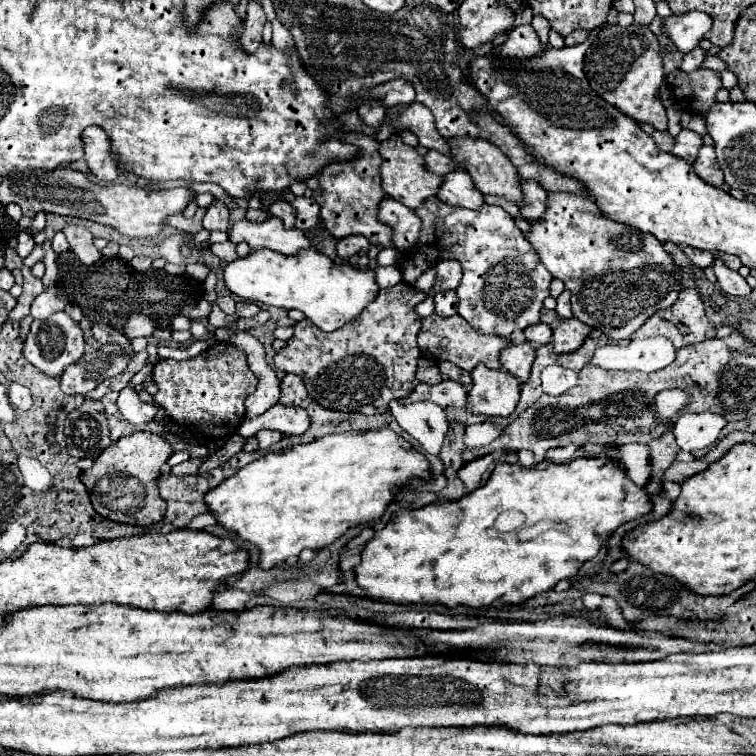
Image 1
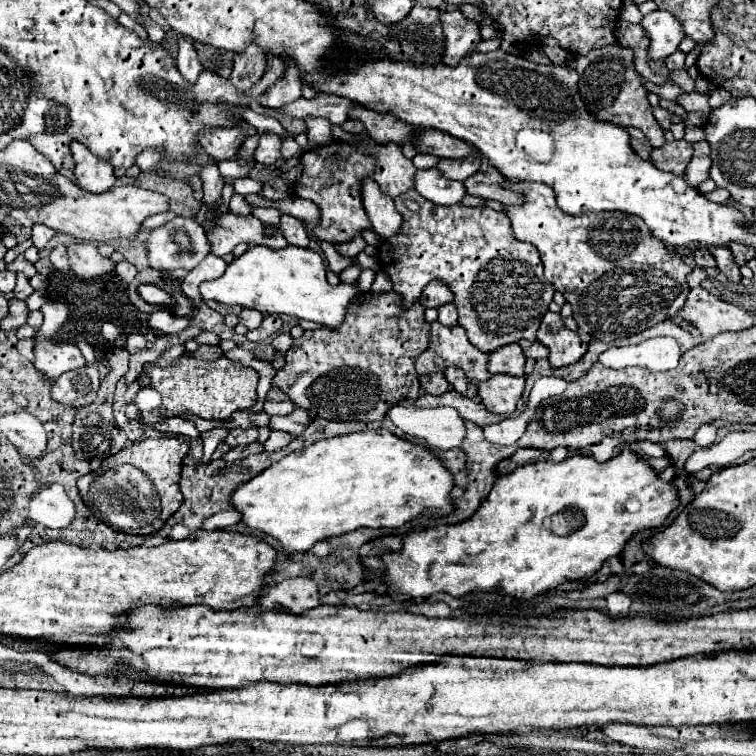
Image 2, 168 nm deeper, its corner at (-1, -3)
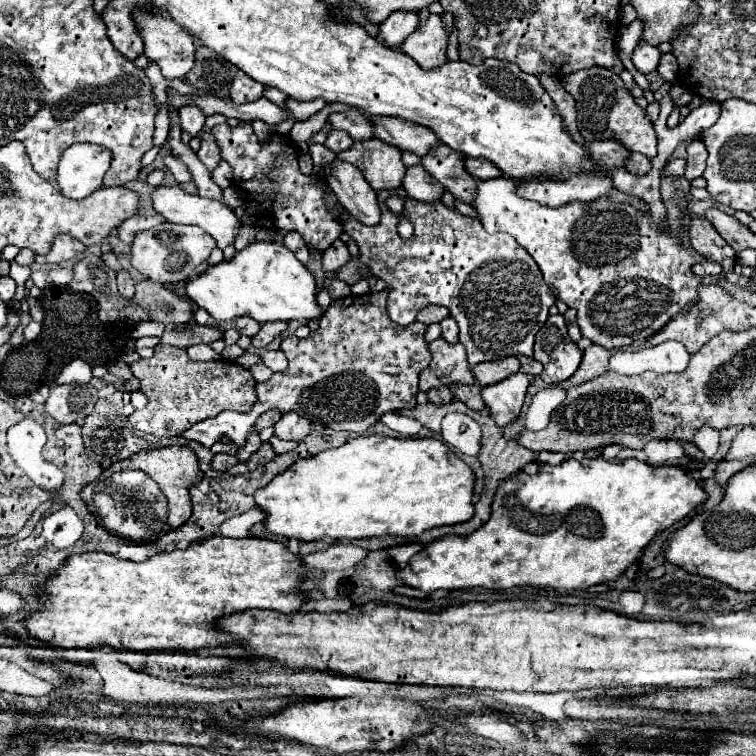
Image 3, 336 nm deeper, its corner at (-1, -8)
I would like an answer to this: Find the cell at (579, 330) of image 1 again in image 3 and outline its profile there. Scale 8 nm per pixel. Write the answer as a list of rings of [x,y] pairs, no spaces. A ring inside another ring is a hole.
[[[561,314],[549,316],[543,328],[535,336],[535,360],[539,360],[545,368],[541,378],[545,384],[557,384],[573,376],[573,372],[581,364],[583,352],[571,342],[567,334],[567,326]]]

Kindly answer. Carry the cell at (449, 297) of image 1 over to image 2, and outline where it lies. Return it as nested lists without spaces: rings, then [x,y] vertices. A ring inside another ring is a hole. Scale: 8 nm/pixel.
[[[447,303],[447,305],[439,307],[437,311],[439,311],[439,323],[441,325],[449,325],[449,327],[457,325],[457,309],[453,303]]]

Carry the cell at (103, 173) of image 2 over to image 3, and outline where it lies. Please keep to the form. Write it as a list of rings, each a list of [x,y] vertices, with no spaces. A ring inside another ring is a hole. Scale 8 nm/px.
[[[91,144],[69,146],[59,162],[57,182],[67,198],[81,200],[103,188],[103,176],[109,170],[111,154],[107,148]]]

